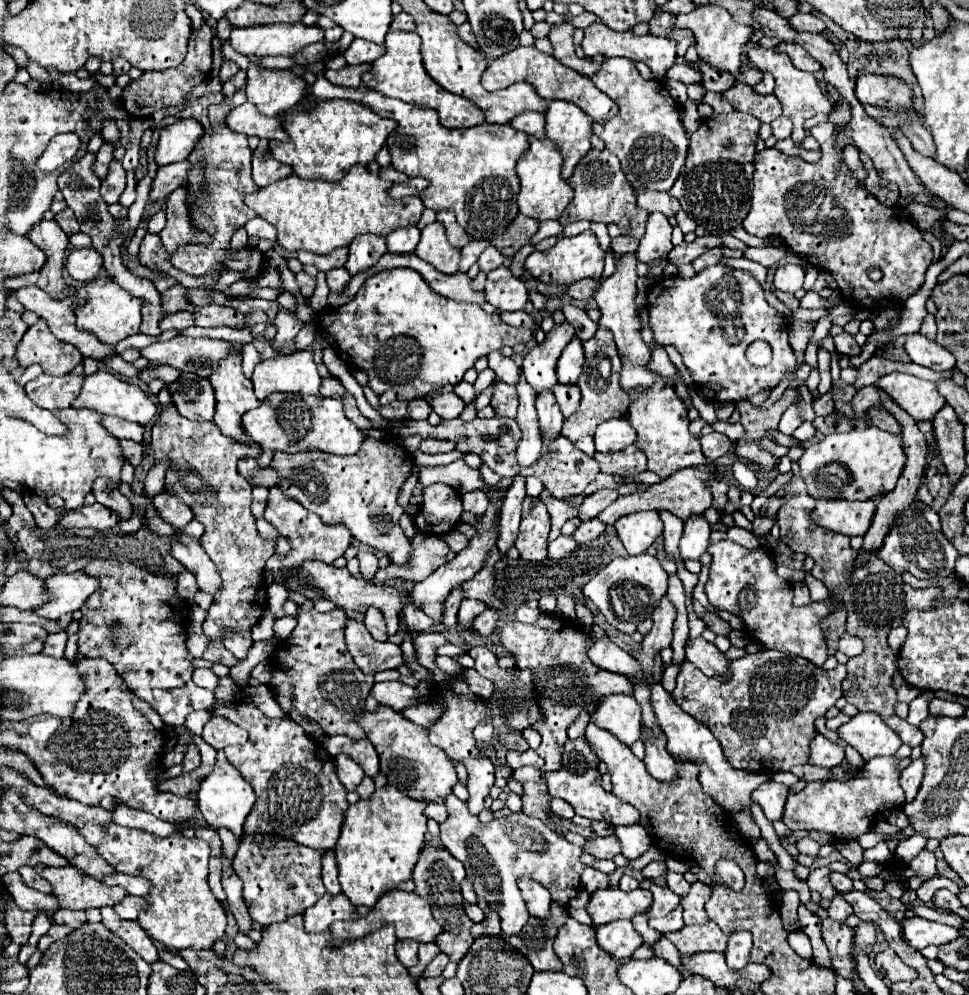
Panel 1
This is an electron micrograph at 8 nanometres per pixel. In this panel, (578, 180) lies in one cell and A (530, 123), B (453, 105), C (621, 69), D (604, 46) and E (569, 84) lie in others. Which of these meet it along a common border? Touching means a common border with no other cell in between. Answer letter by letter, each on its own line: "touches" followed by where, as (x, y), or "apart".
A: apart
B: apart
C: touches (621, 169)
D: apart
E: apart

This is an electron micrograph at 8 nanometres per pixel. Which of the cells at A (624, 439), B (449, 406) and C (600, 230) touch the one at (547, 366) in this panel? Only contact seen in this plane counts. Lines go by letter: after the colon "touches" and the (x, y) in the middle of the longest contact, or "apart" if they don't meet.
A: apart
B: apart
C: apart

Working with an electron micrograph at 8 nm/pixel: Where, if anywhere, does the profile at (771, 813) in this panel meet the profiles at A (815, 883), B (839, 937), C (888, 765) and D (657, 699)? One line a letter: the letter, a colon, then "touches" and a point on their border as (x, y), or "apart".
A: apart
B: apart
C: touches (784, 805)
D: touches (757, 787)

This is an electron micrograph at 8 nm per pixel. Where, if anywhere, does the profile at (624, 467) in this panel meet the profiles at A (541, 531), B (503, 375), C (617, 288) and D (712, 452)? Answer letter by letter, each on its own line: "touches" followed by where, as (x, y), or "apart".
A: apart
B: apart
C: touches (643, 453)
D: apart

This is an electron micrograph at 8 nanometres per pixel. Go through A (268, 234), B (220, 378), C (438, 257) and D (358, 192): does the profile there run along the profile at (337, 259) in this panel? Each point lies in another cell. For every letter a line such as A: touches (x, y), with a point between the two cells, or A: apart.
A: apart
B: apart
C: apart
D: touches (322, 253)

